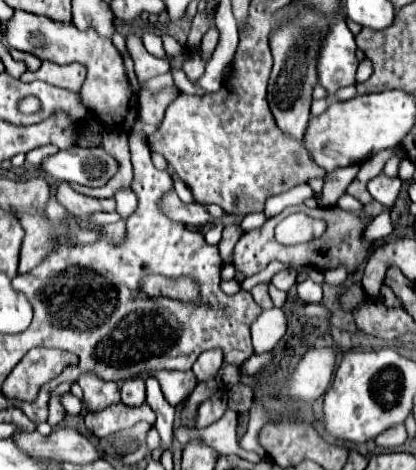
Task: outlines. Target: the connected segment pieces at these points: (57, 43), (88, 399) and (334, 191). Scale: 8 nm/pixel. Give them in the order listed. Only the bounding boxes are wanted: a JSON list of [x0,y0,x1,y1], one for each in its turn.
[[5,11,137,131],[77,371,121,411],[319,165,359,207]]

